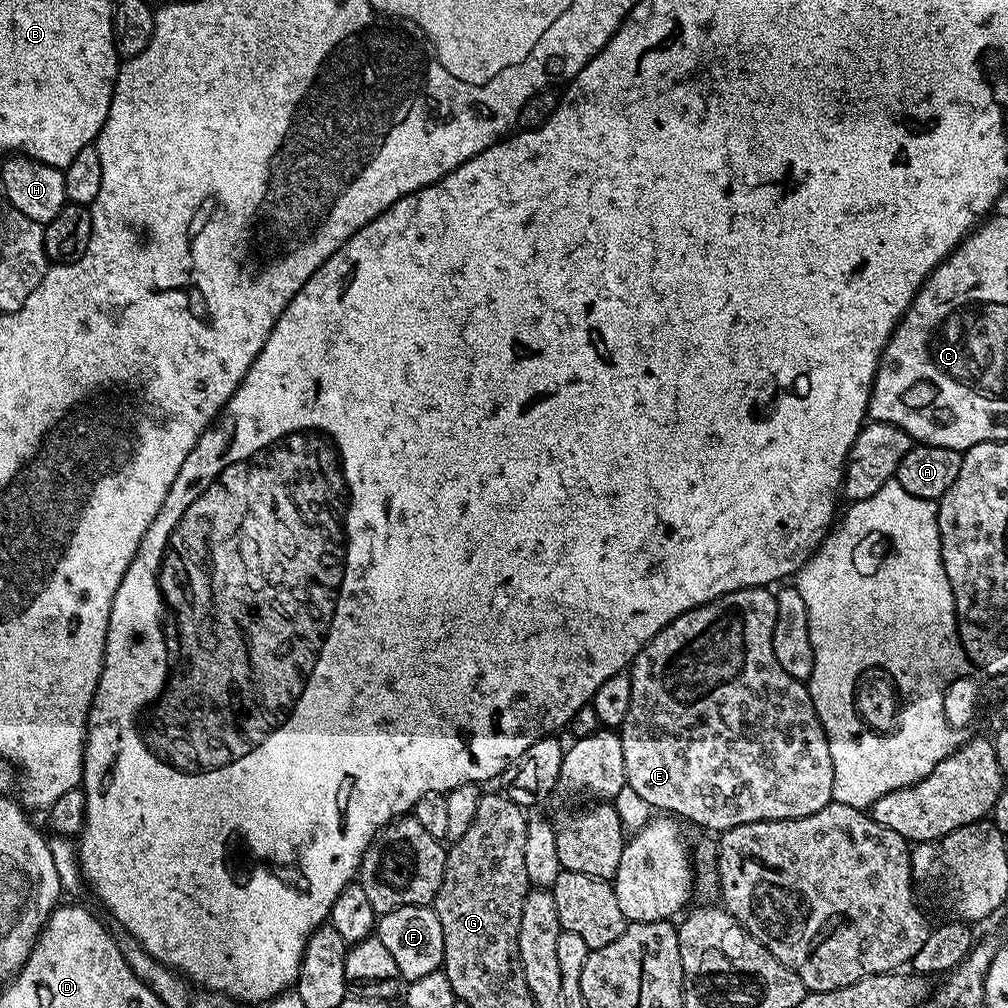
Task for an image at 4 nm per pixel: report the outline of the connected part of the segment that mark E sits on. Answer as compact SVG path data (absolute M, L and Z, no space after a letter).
M767 587L728 592L725 596L700 604L674 618L662 631L654 634L647 646L632 659L630 710L626 714L626 722L620 724L618 731L622 742L622 759L626 762L627 785L633 787L635 793L644 798L652 810L661 808L661 813L671 814L681 821L693 820L701 830L707 830L712 824L728 824L733 828L750 822L797 820L818 814L818 810L833 803L834 762L830 758L828 739L814 710L807 683L790 678L790 674L778 666L778 658L774 658L772 635L775 617L776 597Z

